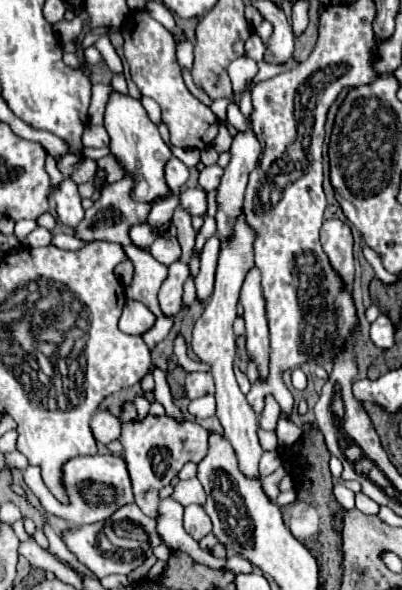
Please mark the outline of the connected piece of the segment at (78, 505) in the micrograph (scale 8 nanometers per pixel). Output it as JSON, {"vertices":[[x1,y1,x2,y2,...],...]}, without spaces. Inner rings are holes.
{"vertices":[[83,455,73,457,65,467,61,467,61,485,65,487,67,503,61,503,53,497,53,493,45,487,45,481,41,479,41,467,29,465,23,473,27,487,31,493,41,501,43,509,51,515,57,515,71,525,83,525,83,523,97,523,109,519,119,507,133,501,131,481,125,467,125,461,121,455]]}

